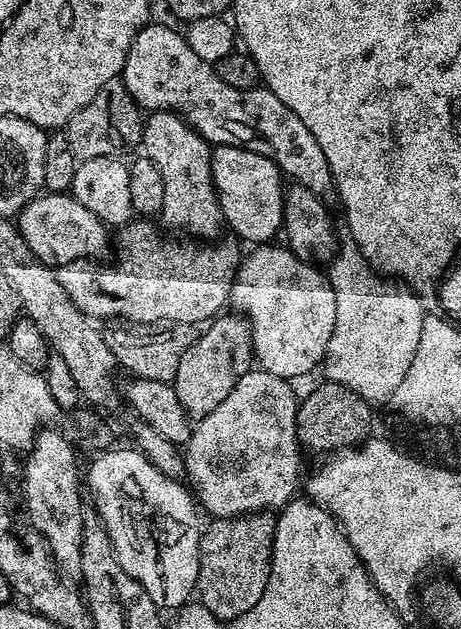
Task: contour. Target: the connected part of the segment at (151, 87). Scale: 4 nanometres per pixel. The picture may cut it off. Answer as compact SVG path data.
M146 24L135 36L119 75L137 105L149 112L167 110L178 114L194 133L214 147L242 146L244 150L267 156L286 179L307 188L315 197L332 199L335 194L333 173L319 148L319 140L307 132L307 124L271 91L240 90L223 84L214 63L199 60L180 29Z

